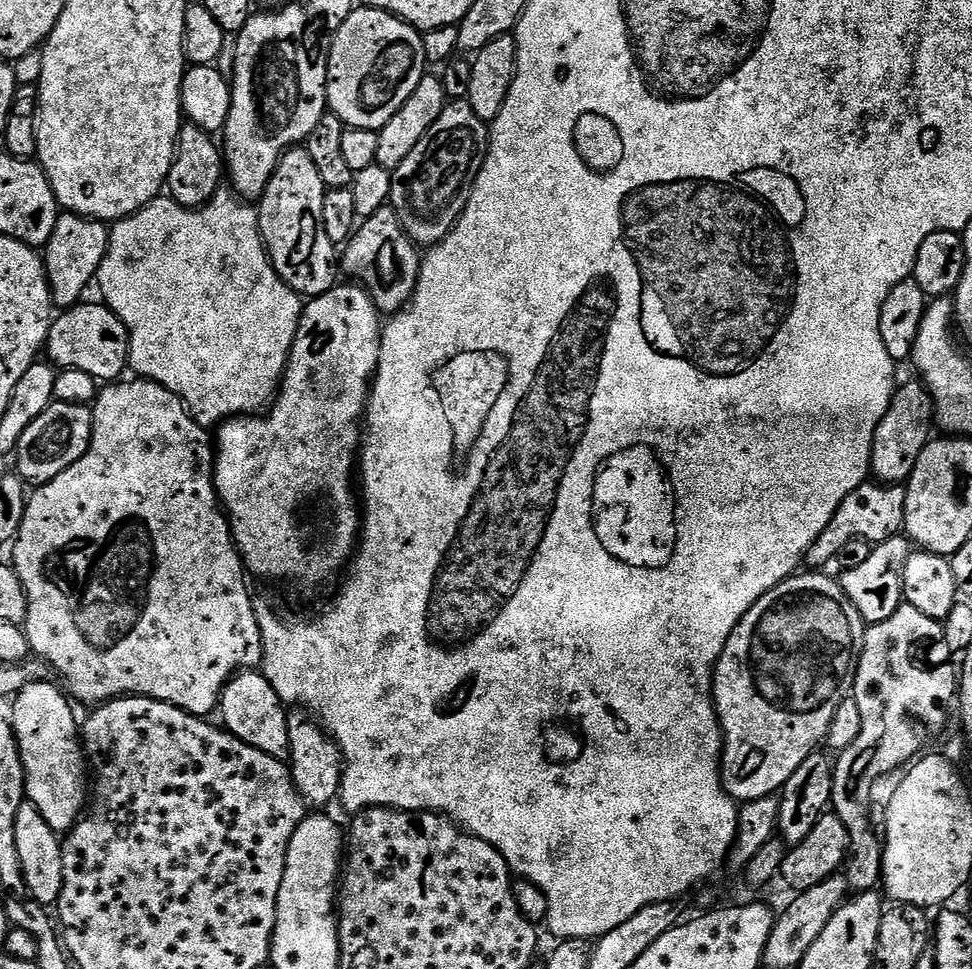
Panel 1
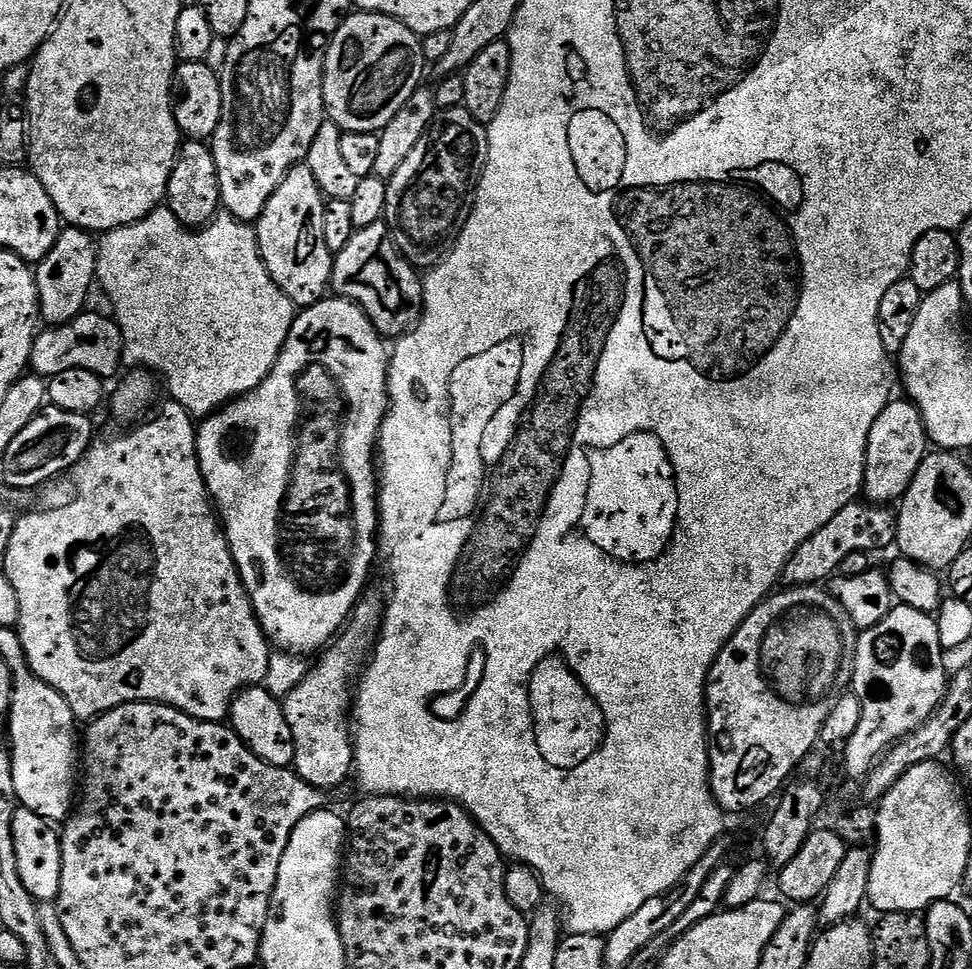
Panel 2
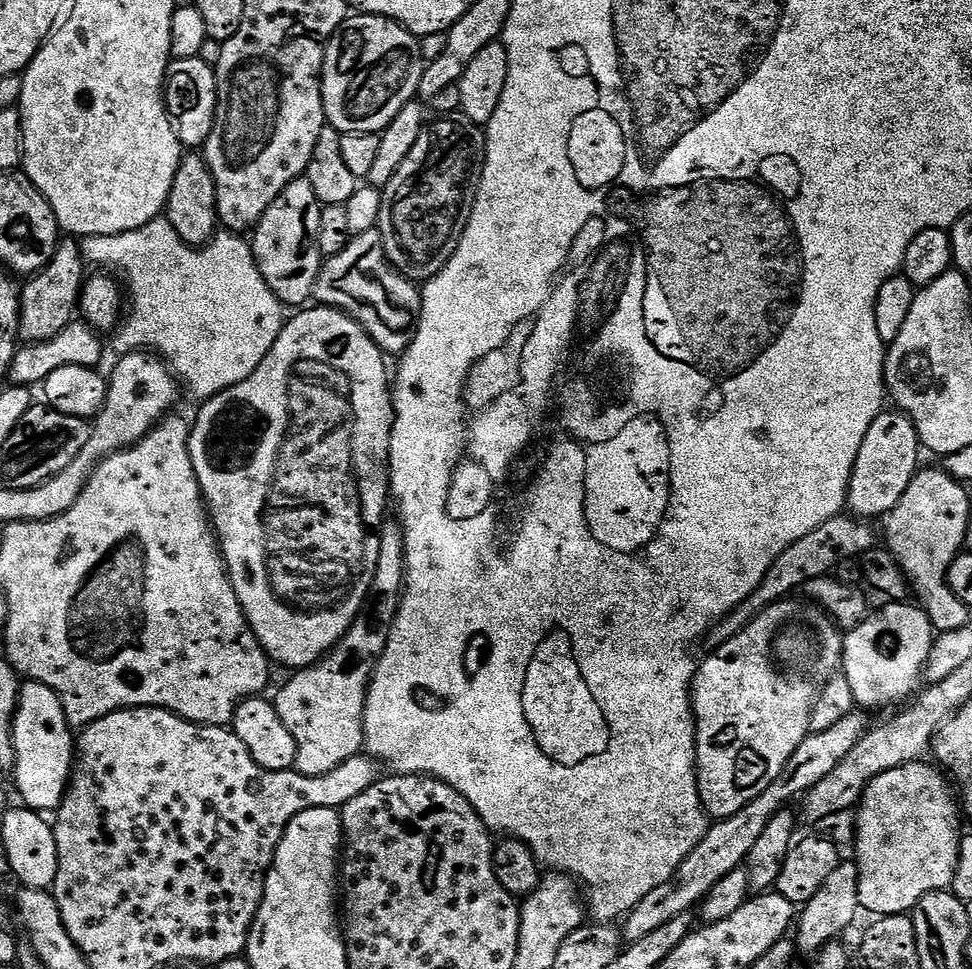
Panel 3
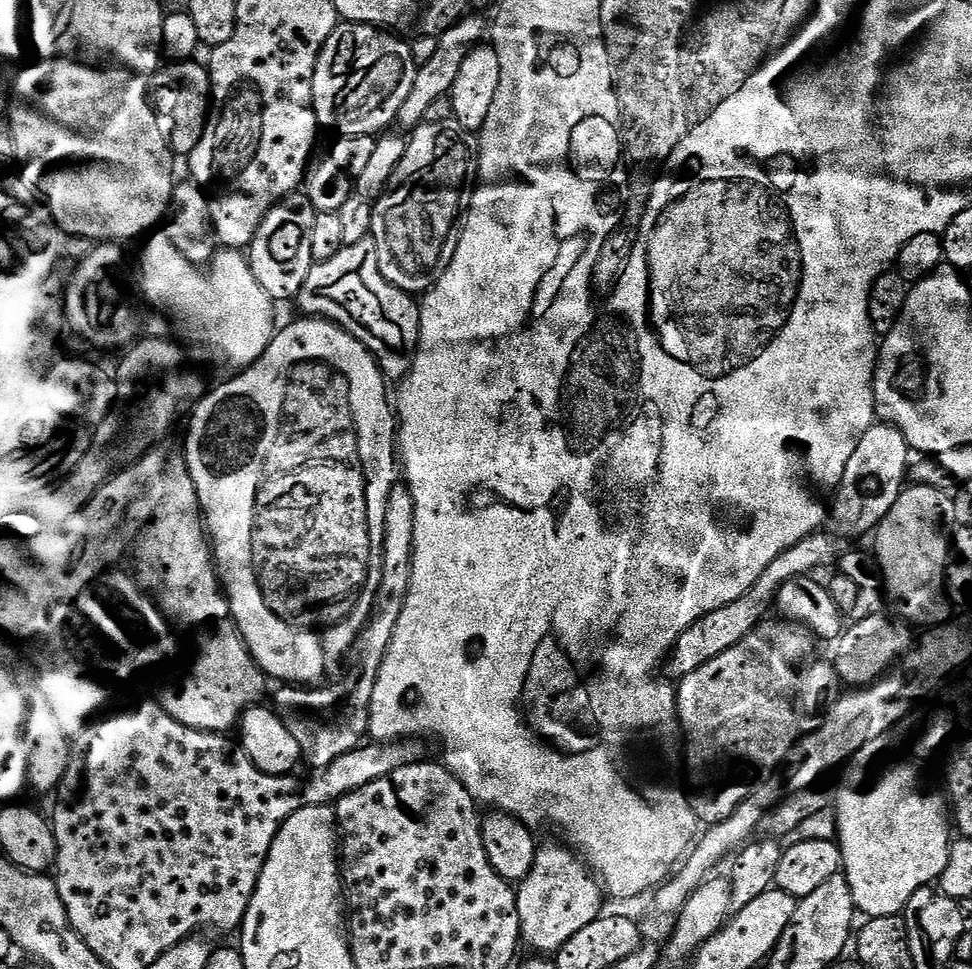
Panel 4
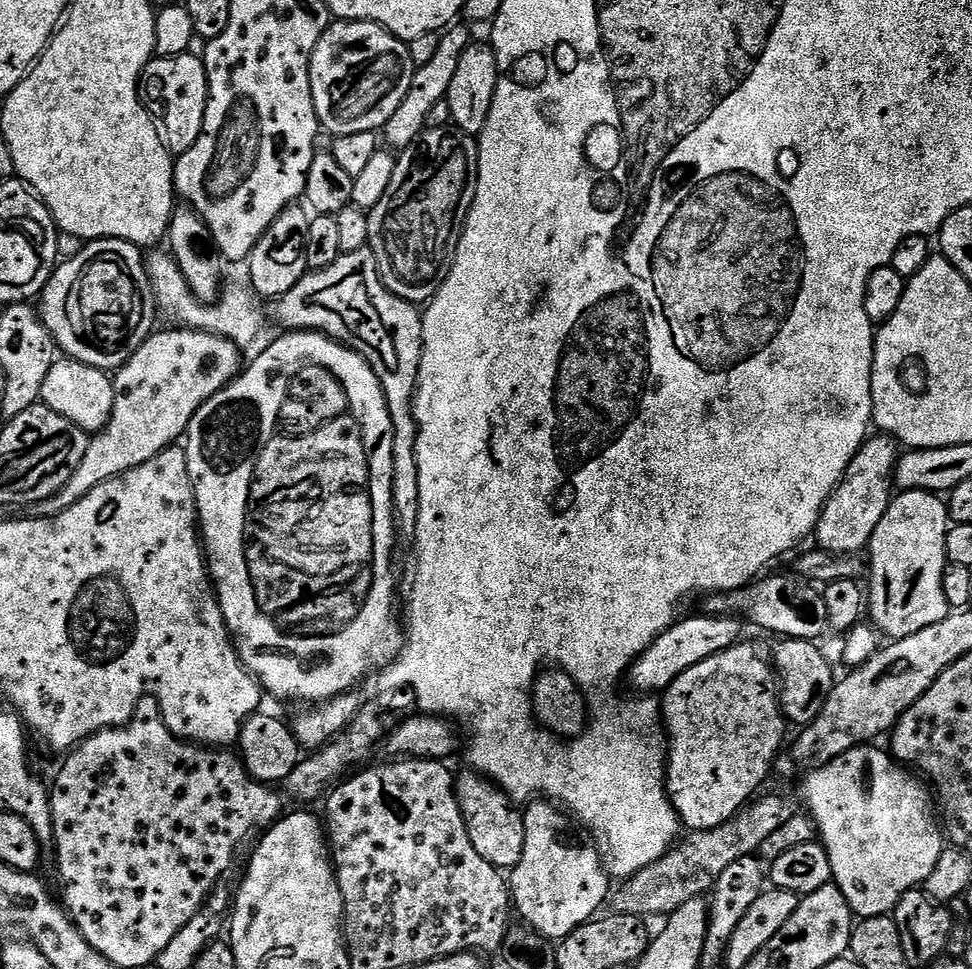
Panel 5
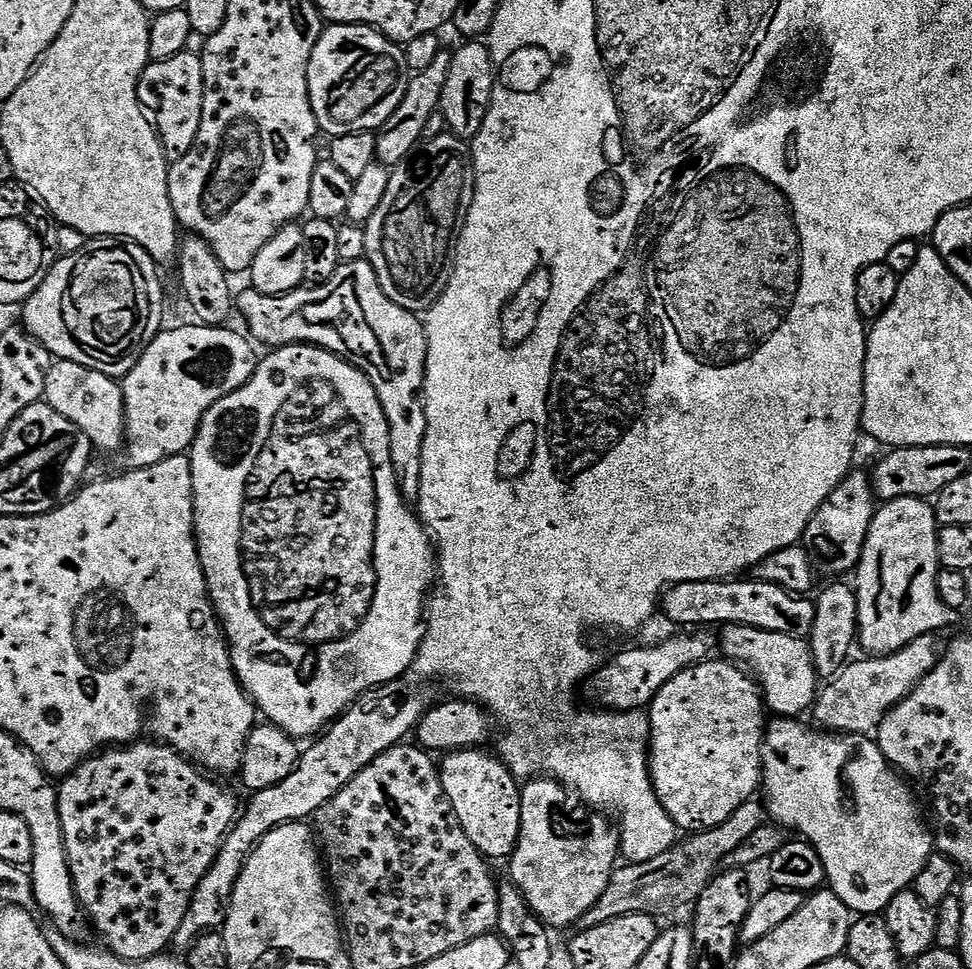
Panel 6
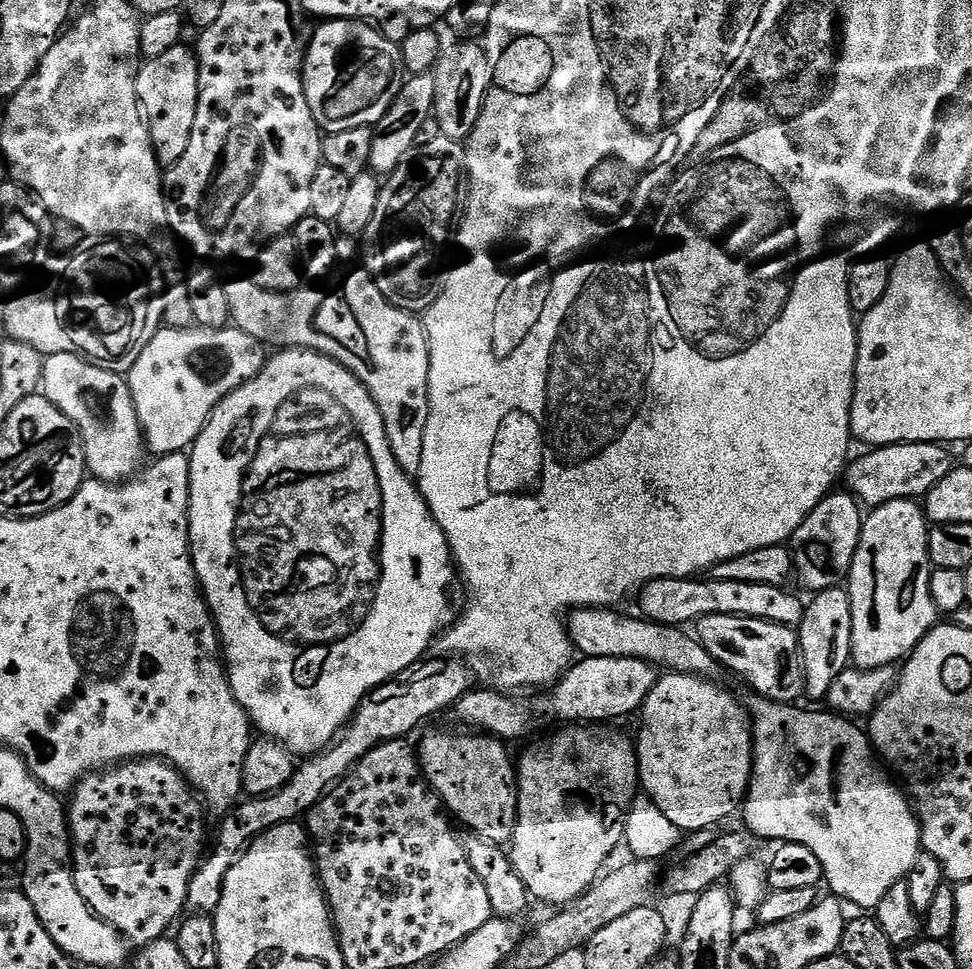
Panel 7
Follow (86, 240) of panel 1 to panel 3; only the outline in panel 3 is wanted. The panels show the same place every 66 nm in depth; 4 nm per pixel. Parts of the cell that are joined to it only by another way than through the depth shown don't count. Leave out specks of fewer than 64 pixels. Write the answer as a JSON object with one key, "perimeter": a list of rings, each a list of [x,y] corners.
{"perimeter":[[[64,238],[56,245],[52,261],[40,272],[35,273],[23,285],[20,293],[20,335],[21,341],[28,344],[41,344],[54,338],[67,324],[73,323],[78,312],[80,293],[84,291],[85,253],[80,250],[75,239]]]}

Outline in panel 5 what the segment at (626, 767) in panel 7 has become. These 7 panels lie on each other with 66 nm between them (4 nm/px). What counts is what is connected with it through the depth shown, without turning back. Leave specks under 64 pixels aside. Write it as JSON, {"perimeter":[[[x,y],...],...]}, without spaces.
{"perimeter":[[[532,802],[523,809],[526,842],[518,866],[510,872],[510,895],[519,919],[533,931],[553,942],[565,940],[571,932],[581,928],[601,911],[599,908],[608,896],[608,880],[610,881],[605,861],[604,864],[600,861],[599,850],[594,845],[587,844],[572,829],[573,821],[559,810],[561,811],[552,802]]]}

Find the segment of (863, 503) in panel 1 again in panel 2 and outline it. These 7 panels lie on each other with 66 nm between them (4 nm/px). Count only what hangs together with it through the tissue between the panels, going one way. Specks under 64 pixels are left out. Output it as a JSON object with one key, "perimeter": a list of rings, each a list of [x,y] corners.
{"perimeter":[[[853,502],[842,506],[822,530],[810,534],[786,562],[782,580],[790,588],[819,585],[839,573],[839,564],[858,551],[875,554],[896,543],[896,512],[891,507],[871,502]]]}

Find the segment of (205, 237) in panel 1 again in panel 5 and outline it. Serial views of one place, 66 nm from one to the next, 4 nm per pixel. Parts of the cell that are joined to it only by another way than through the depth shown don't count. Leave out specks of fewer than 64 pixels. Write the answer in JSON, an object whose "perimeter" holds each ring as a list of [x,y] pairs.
{"perimeter":[[[153,251],[146,260],[157,309],[172,308],[172,316],[177,320],[175,322],[177,325],[202,332],[213,332],[216,336],[225,336],[226,339],[233,340],[237,346],[255,342],[256,335],[260,332],[260,312],[256,309],[257,301],[253,293],[247,287],[246,289],[225,287],[215,304],[199,304],[176,261],[167,251],[160,251]]]}

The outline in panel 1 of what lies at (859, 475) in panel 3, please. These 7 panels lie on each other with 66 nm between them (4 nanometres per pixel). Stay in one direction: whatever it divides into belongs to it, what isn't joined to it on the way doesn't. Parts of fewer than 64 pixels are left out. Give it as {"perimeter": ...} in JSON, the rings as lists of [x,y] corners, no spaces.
{"perimeter":[[[901,383],[897,387],[894,398],[890,402],[890,410],[886,410],[886,418],[882,418],[882,422],[876,428],[874,446],[872,447],[871,475],[881,484],[904,484],[918,462],[918,454],[922,454],[922,450],[927,446],[930,437],[933,435],[934,409],[932,407],[932,396],[923,383],[915,383]]]}

